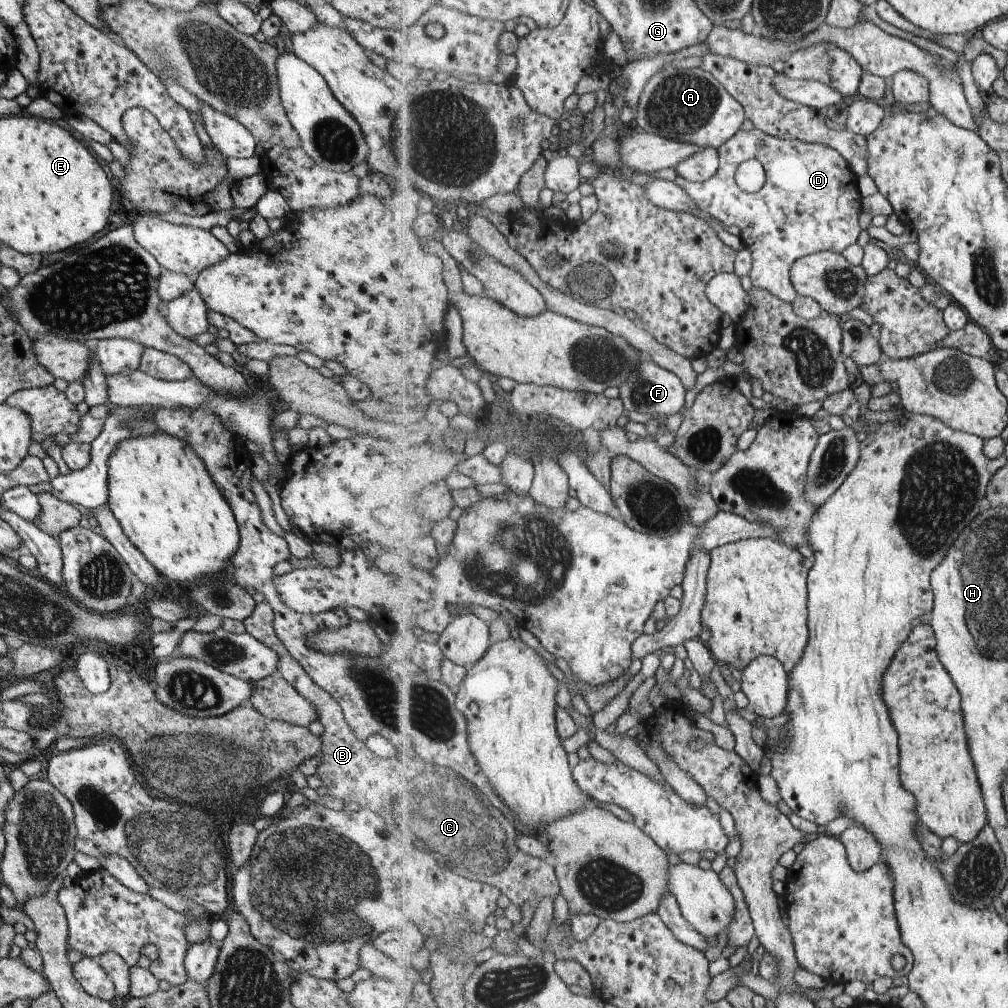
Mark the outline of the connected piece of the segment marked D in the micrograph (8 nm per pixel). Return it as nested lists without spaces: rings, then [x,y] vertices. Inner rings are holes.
[[[757,127],[739,131],[718,151],[720,167],[713,178],[702,183],[692,183],[678,175],[677,184],[687,191],[701,211],[707,212],[722,225],[735,225],[741,230],[739,237],[752,254],[749,276],[753,286],[768,290],[775,296],[793,303],[799,295],[792,281],[792,266],[795,261],[823,251],[841,254],[845,248],[853,246],[859,240],[866,219],[862,210],[863,198],[859,188],[856,188],[858,174],[835,147],[825,143],[804,143],[777,138]],[[751,159],[761,162],[767,175],[763,188],[754,193],[742,189],[736,179],[738,168]]]

